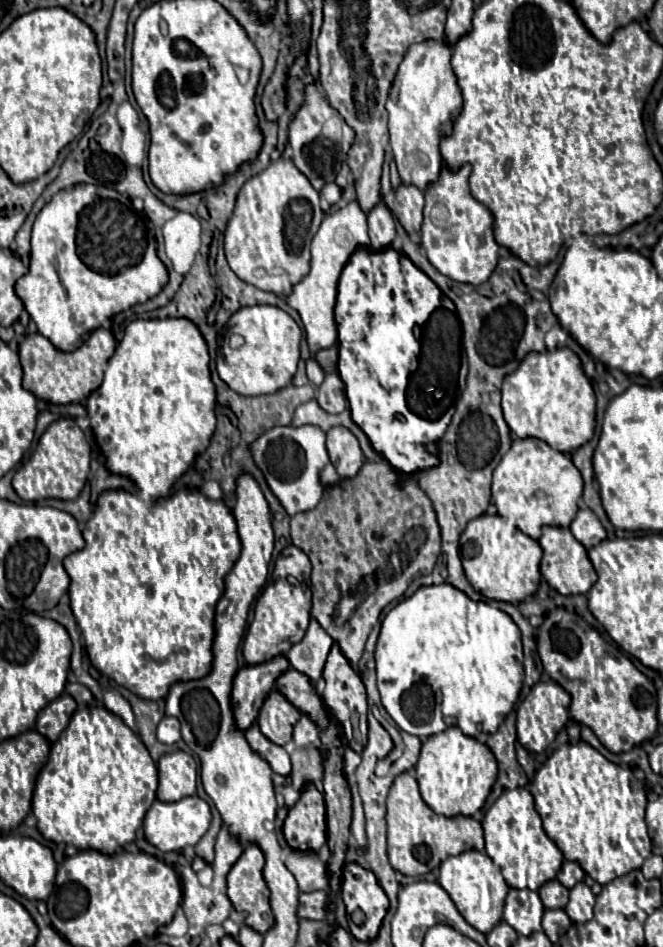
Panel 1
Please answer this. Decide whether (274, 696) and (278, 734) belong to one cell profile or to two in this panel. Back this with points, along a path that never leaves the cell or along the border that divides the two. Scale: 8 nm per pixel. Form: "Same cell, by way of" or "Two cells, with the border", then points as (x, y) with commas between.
Same cell, by way of (274, 728)

